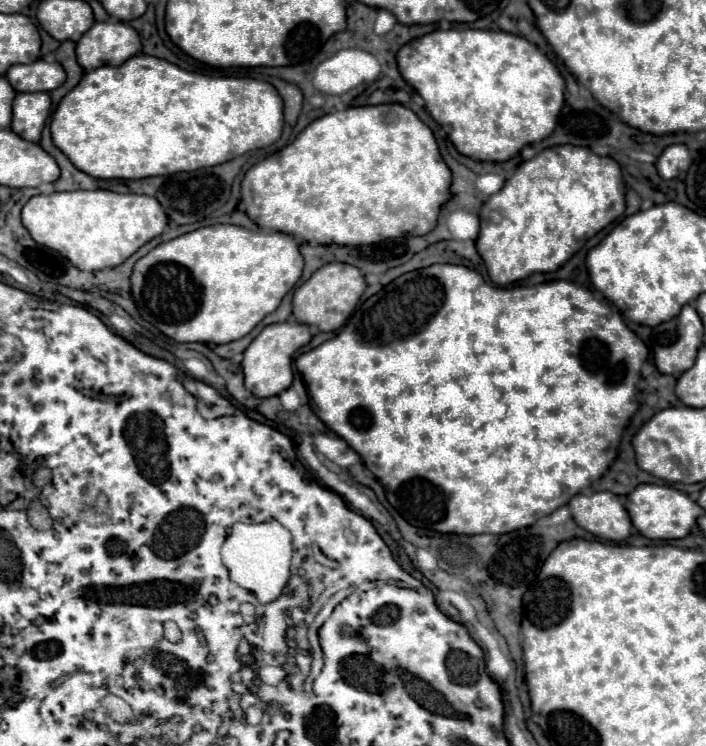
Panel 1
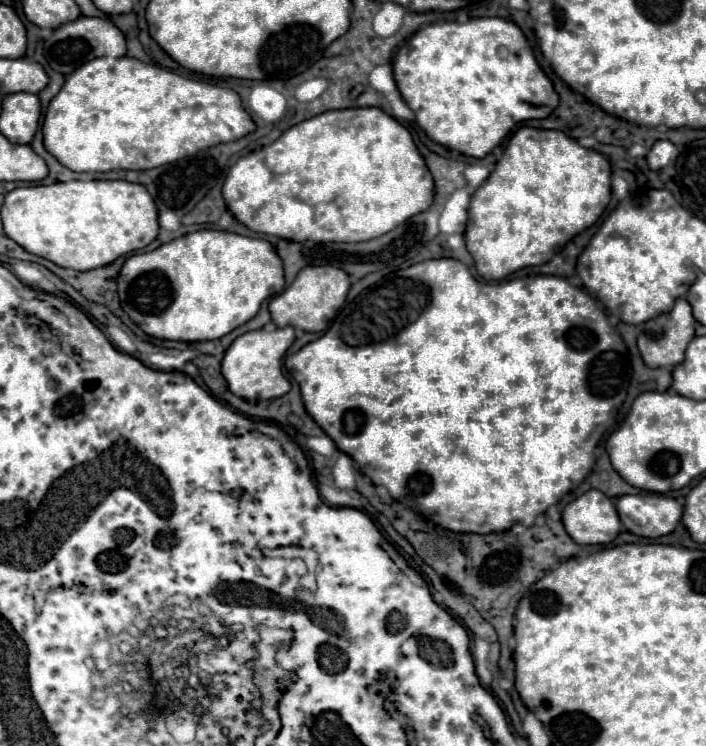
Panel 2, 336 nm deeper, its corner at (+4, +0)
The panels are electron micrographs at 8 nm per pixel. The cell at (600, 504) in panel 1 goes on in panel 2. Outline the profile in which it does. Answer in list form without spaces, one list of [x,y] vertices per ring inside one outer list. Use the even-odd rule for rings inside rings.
[[[588,490],[572,500],[562,512],[562,522],[578,544],[610,544],[622,528],[612,500],[600,490]]]

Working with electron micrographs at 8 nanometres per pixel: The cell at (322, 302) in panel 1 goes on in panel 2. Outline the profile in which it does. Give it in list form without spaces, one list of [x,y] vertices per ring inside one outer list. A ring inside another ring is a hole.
[[[306,266],[298,272],[296,280],[278,296],[270,300],[270,314],[276,326],[294,326],[306,332],[324,332],[336,312],[342,308],[350,290],[350,278],[336,266]]]

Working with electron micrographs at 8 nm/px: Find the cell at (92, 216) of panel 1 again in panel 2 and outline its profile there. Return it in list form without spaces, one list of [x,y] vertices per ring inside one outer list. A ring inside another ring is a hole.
[[[94,180],[94,182],[56,182],[50,186],[26,186],[6,194],[2,206],[4,232],[26,252],[46,258],[62,268],[94,270],[112,264],[116,258],[146,248],[158,236],[158,214],[152,196],[142,184],[124,180]]]

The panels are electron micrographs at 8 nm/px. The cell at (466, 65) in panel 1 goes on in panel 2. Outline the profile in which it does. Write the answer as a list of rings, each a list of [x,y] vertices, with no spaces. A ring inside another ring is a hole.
[[[472,18],[466,24],[438,22],[424,26],[398,48],[392,70],[404,102],[412,108],[424,132],[434,142],[472,158],[484,158],[520,122],[548,118],[558,106],[558,94],[538,66],[522,30],[504,18]]]

